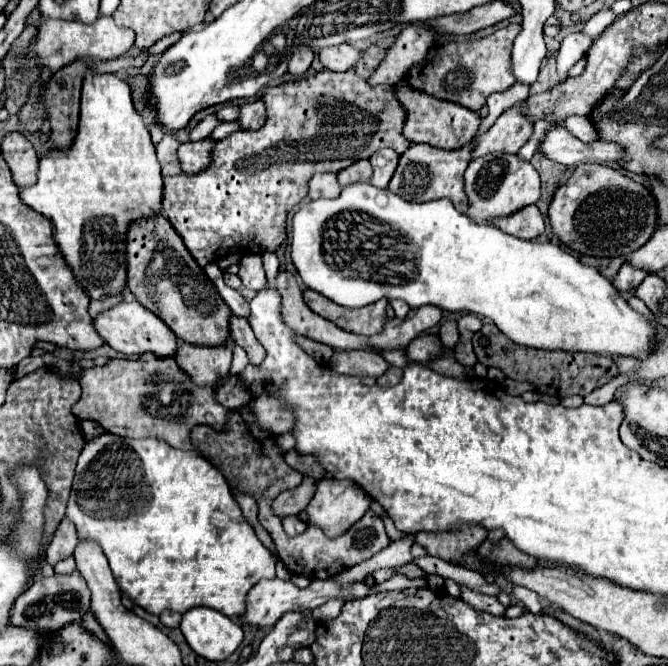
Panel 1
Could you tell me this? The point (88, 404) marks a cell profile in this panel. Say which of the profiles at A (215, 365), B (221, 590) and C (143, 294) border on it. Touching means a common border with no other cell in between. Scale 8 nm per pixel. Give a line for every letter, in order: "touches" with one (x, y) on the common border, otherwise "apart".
A: touches (189, 376)
B: touches (151, 437)
C: apart

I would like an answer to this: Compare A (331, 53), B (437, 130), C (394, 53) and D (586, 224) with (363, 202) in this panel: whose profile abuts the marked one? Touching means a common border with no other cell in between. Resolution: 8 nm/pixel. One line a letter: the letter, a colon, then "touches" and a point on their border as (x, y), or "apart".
A: apart
B: apart
C: apart
D: touches (566, 248)

